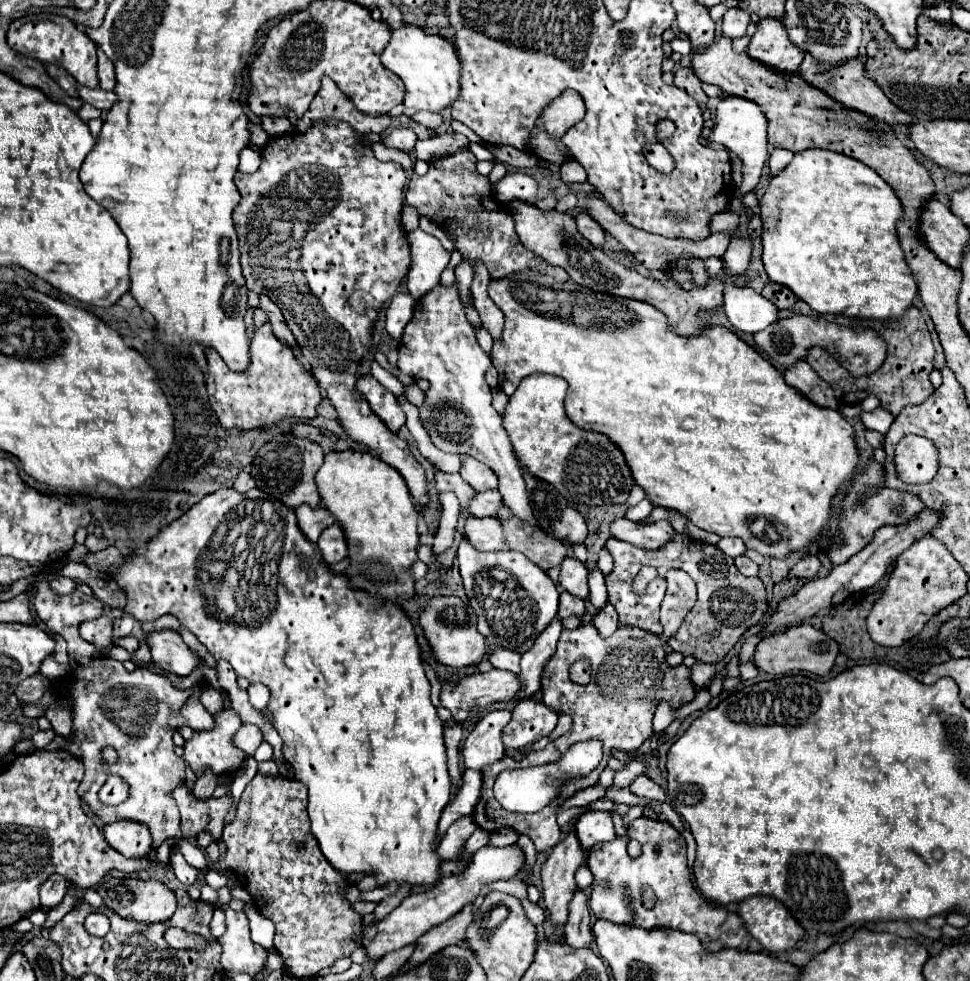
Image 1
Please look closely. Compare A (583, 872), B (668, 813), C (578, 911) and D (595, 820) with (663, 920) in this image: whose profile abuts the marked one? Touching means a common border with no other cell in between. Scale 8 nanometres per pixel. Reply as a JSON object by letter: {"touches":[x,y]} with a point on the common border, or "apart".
{"A":{"touches":[590,872]},"B":{"touches":[669,823]},"C":{"touches":[588,905]},"D":{"touches":[601,842]}}

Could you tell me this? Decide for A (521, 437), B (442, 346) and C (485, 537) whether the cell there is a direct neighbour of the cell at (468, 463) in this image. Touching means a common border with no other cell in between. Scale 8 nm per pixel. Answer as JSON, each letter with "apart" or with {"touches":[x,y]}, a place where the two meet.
{"A":"apart","B":{"touches":[486,466]},"C":"apart"}

